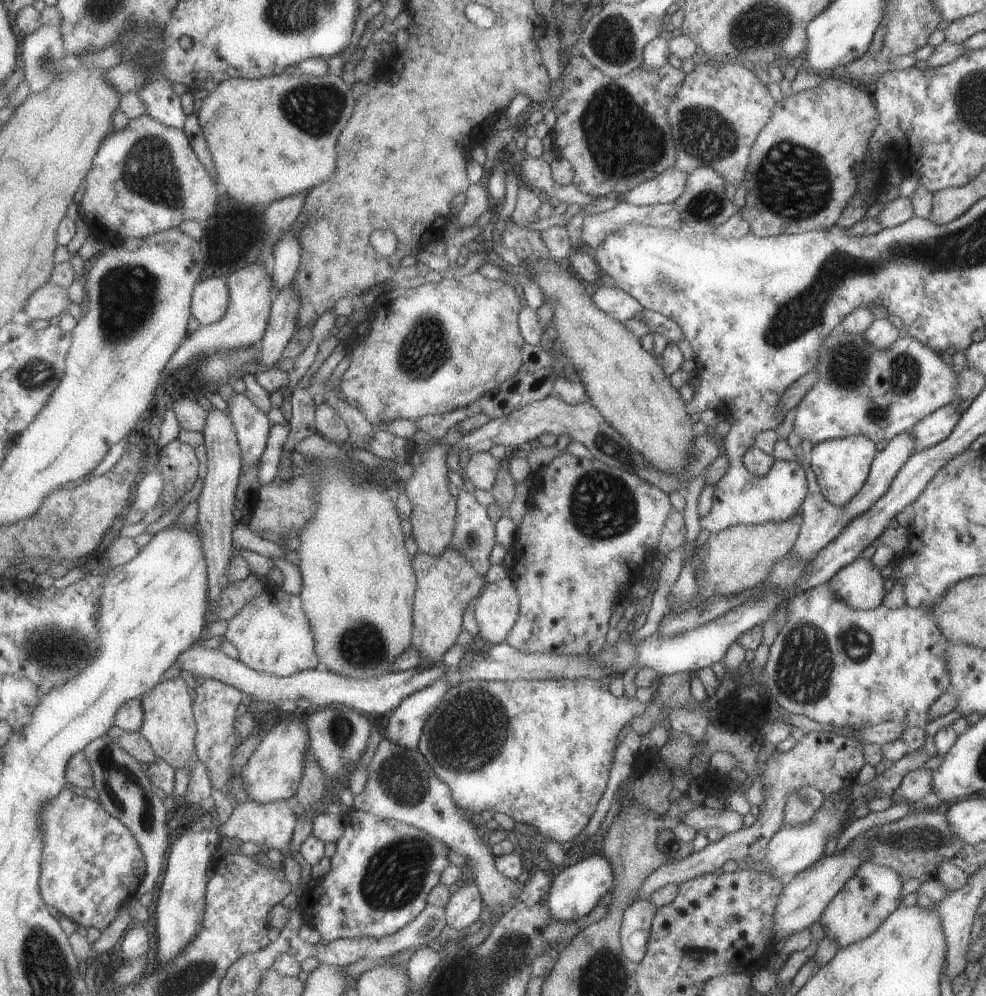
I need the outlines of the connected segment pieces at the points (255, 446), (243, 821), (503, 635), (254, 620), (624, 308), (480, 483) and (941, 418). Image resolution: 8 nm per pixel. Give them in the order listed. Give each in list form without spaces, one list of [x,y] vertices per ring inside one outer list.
[[[246,393],[235,394],[229,406],[239,432],[246,470],[264,456],[275,424],[268,411],[258,407]]]
[[[289,799],[277,800],[271,803],[261,803],[250,800],[248,803],[235,805],[232,817],[220,828],[222,836],[234,837],[235,842],[254,842],[266,851],[276,848],[283,851],[291,846],[301,818],[292,808]]]
[[[512,575],[497,583],[489,583],[477,601],[476,619],[480,627],[480,640],[488,644],[506,643],[521,618],[521,594]]]
[[[272,585],[266,594],[256,596],[236,618],[228,622],[225,636],[238,648],[240,660],[260,672],[289,677],[321,666],[317,638],[303,596],[288,594],[283,588]]]
[[[599,284],[597,291],[592,296],[600,310],[613,316],[617,321],[624,322],[644,309],[643,306],[620,287],[607,287]]]
[[[492,452],[476,453],[467,465],[466,476],[477,488],[492,492],[503,464],[504,460],[496,458]]]
[[[957,399],[946,404],[919,420],[910,429],[915,436],[916,451],[937,445],[950,436],[962,414],[958,410],[959,404],[960,400]]]

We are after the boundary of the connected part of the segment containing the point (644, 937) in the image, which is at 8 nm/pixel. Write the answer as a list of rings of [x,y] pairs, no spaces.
[[[650,900],[634,901],[626,907],[619,935],[624,954],[638,964],[646,954],[657,906]]]

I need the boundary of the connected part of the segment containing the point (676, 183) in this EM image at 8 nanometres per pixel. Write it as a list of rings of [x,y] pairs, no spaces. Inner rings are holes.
[[[670,167],[656,178],[644,181],[638,187],[628,191],[624,194],[624,201],[642,206],[674,203],[684,194],[688,175],[686,171]]]

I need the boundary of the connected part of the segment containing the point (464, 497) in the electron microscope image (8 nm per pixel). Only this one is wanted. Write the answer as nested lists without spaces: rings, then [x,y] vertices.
[[[463,486],[459,496],[459,527],[452,545],[472,559],[473,565],[486,577],[493,565],[492,551],[498,543],[497,522],[476,494]]]

